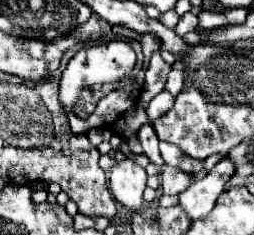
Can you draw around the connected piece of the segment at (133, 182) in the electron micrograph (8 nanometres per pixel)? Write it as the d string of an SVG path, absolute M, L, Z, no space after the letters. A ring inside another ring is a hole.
M126 157L110 169L110 189L118 203L134 211L144 203L142 193L146 189L146 171L134 163L132 157Z

